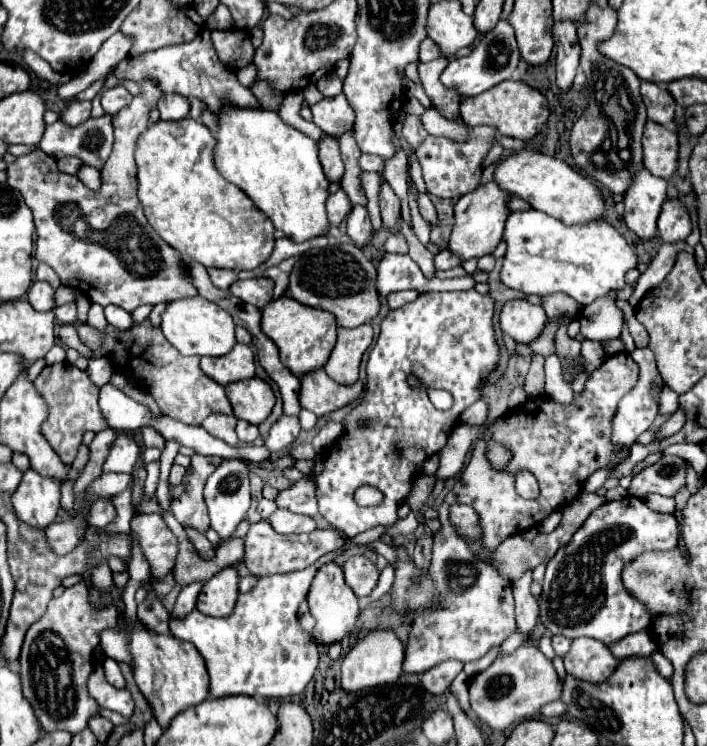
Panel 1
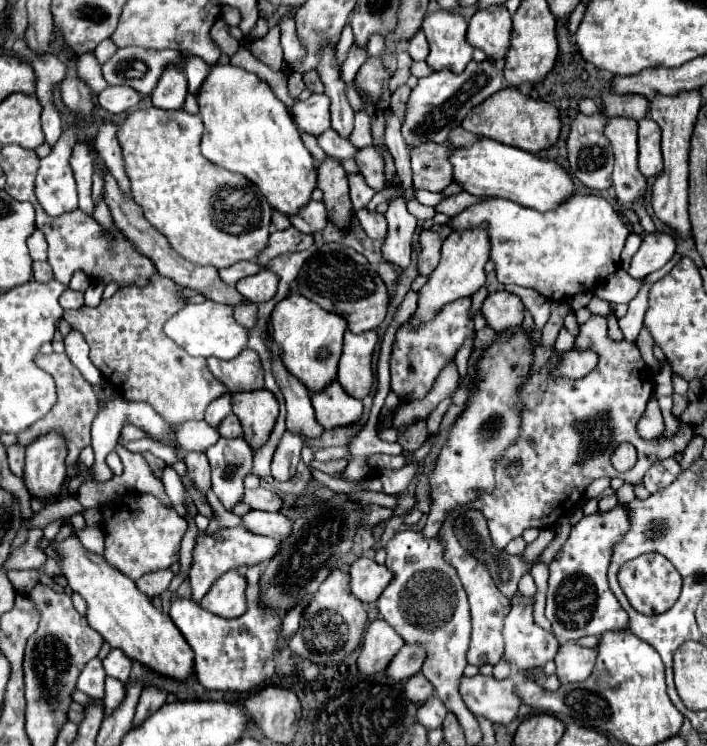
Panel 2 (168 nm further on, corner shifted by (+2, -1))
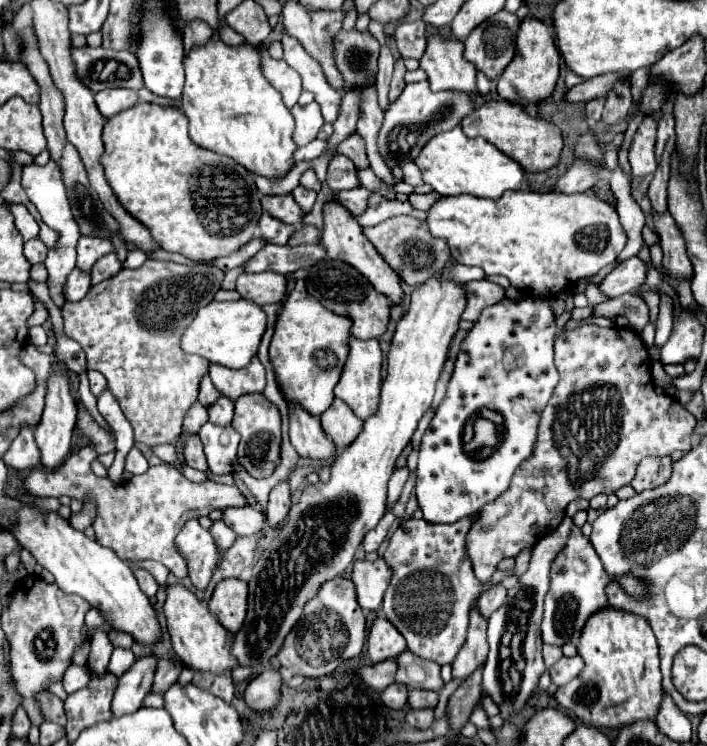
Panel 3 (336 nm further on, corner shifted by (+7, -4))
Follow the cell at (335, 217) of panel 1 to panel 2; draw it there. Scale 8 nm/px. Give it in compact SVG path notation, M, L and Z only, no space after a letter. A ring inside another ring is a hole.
M310 201L294 217L288 217L288 219L302 233L316 233L316 231L324 229L324 225L328 223L328 213L326 213L324 203Z

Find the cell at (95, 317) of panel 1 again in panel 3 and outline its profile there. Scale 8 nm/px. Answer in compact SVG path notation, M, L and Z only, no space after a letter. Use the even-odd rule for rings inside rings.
M115 252L105 254L91 268L91 286L95 286L95 284L99 284L99 282L103 282L103 280L107 280L111 276L115 276L119 270L121 270L121 262L119 262L117 254Z

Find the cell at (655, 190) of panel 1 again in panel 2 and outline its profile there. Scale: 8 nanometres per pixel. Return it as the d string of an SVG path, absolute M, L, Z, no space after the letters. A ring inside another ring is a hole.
M612 117L606 123L606 137L614 149L614 189L618 201L644 199L646 179L638 171L636 121L630 117Z

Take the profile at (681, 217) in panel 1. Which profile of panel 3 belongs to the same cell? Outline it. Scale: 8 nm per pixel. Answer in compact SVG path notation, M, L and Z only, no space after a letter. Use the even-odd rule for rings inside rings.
M633 256L629 260L621 262L611 274L605 276L601 290L609 298L617 298L621 294L635 292L647 280L647 272L649 272L649 264L643 262L641 258Z

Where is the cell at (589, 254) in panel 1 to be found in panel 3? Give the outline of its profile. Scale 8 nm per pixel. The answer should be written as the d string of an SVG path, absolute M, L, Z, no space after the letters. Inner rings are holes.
M507 192L501 200L447 196L431 206L427 226L433 236L447 240L453 262L479 266L487 276L505 276L513 288L541 300L551 300L577 280L615 262L627 242L617 210L587 192Z

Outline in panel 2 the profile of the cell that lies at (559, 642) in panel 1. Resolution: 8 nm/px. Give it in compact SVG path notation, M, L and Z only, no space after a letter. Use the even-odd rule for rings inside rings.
M520 591L514 597L510 597L510 613L506 615L504 629L502 629L502 635L504 635L504 653L502 653L502 657L512 667L516 667L516 671L526 673L530 669L544 667L548 661L552 661L556 651L558 651L558 641L534 621L534 605L522 603L522 599L524 599L524 595Z

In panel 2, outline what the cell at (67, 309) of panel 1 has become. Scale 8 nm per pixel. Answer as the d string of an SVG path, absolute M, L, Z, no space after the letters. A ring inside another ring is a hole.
M66 289L66 291L62 293L62 297L60 297L60 305L62 305L64 309L78 309L78 307L82 307L82 305L84 305L82 297L84 297L84 293L82 293L82 291Z

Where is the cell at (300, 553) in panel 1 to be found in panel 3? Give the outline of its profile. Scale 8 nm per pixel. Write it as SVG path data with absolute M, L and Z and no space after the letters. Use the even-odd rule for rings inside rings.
M195 518L187 520L183 530L175 538L177 552L185 558L189 568L189 578L197 590L203 590L209 586L213 572L221 566L223 554L219 552L215 540L211 534L199 526Z

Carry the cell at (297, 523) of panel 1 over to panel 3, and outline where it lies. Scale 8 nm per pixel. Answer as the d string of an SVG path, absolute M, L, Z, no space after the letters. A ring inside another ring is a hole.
M245 506L245 508L227 508L223 512L223 522L227 526L231 526L231 530L237 536L253 536L253 534L263 530L265 514L255 510L255 508L251 508L251 506Z

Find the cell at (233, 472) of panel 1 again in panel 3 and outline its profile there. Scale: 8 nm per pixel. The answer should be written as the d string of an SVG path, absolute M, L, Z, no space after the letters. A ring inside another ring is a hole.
M203 424L199 438L205 448L209 472L213 474L233 474L239 470L237 444L239 436L233 428L221 428L217 424Z

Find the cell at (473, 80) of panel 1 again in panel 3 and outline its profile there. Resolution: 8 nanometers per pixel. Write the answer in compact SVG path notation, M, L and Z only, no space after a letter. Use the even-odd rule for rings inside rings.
M415 82L407 84L401 96L389 104L389 110L385 112L383 128L379 132L379 144L381 154L385 160L389 160L389 166L403 166L409 160L415 160L425 144L441 132L449 132L455 126L461 124L461 120L475 108L475 96L471 92L455 92L455 90L443 90L433 92L429 88L429 82Z

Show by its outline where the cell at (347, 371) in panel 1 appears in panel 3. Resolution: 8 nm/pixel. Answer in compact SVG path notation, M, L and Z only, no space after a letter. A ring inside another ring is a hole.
M349 338L349 356L343 366L343 374L339 384L335 386L335 396L341 398L359 418L367 420L379 404L379 390L381 390L381 348L377 340L357 340Z

